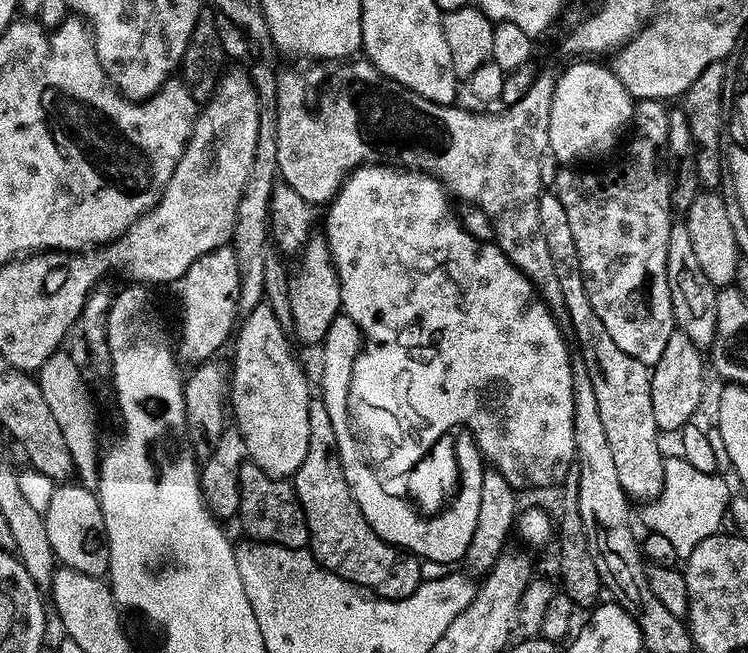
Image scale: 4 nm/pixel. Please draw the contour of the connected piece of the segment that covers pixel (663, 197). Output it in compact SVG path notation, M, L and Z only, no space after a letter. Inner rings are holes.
M662 100L639 101L635 105L631 127L636 128L636 137L628 144L628 157L624 160L621 176L612 172L571 172L571 167L564 166L556 176L554 194L558 202L562 202L566 218L570 221L594 314L602 318L602 326L606 326L606 334L614 338L618 350L626 350L630 358L638 358L638 362L653 366L677 327L671 306L670 282L667 280L667 247L674 221L672 178L662 167L670 138L669 105Z

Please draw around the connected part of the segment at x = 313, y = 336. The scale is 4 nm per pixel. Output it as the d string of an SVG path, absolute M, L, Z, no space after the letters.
M327 239L309 240L303 252L299 253L299 260L300 265L288 284L288 308L292 311L292 324L296 327L297 338L304 344L319 346L324 343L326 330L330 330L330 322L334 322L334 318L342 312L340 275L332 262Z

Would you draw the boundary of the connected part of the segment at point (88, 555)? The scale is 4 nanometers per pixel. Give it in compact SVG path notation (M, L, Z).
M64 482L50 494L50 506L44 511L46 535L50 537L50 546L54 550L57 561L65 568L80 571L83 575L103 577L108 570L108 541L104 538L103 514L97 493L84 488L79 482Z

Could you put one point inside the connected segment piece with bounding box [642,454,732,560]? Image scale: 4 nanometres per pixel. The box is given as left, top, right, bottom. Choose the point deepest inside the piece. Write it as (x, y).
(690, 508)

